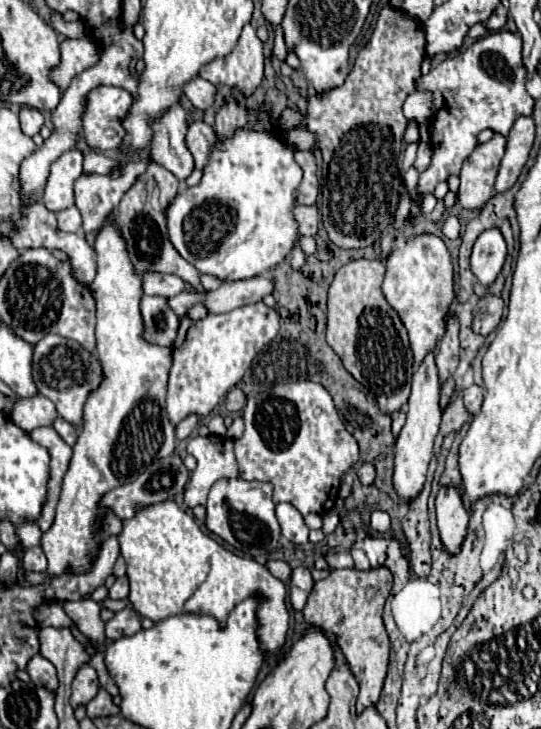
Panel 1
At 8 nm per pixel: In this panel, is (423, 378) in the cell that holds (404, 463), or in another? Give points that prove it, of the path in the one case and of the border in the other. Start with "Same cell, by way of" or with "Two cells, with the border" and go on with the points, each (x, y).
Same cell, by way of (418, 423)

